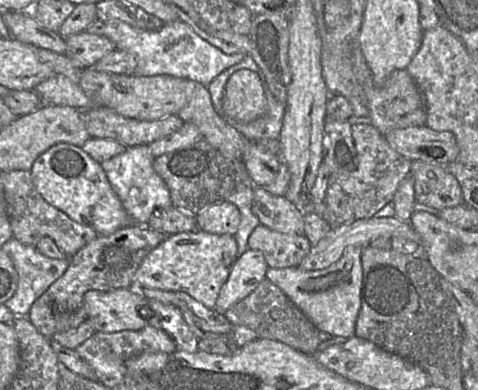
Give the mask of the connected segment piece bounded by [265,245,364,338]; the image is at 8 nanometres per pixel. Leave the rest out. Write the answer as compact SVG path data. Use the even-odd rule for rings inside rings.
M358 245L346 247L338 261L321 270L268 268L265 278L280 288L319 331L350 338L355 336L355 324L361 308L363 248Z

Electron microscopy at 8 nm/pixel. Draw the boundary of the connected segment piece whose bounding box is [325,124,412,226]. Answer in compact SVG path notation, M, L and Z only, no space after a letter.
M372 124L352 125L352 137L358 155L357 168L351 172L332 173L328 180L325 204L333 214L333 226L374 217L376 212L393 200L400 183L409 175L412 164L410 160L396 152Z

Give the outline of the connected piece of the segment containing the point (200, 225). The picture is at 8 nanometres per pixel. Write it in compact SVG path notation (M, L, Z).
M228 201L209 205L195 215L197 229L212 234L234 235L241 222L239 209Z

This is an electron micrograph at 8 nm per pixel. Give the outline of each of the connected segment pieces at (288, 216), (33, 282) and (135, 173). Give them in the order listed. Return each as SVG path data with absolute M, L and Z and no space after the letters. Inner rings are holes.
M253 187L252 211L260 224L271 230L304 236L303 212L285 196L275 196L262 187Z
M12 238L2 246L10 256L18 275L17 290L3 305L9 308L16 317L27 316L32 304L67 270L71 257L52 259L44 256L35 247L23 244Z
M138 145L127 147L121 154L101 164L113 191L135 225L146 225L155 209L172 207L169 189L153 169L154 159L148 145Z

